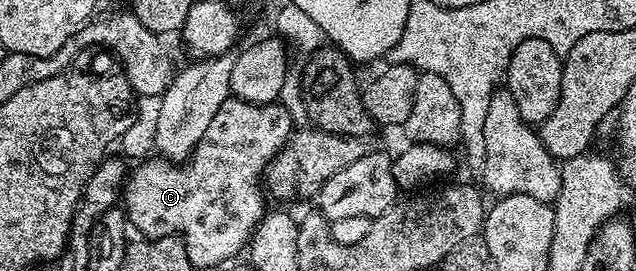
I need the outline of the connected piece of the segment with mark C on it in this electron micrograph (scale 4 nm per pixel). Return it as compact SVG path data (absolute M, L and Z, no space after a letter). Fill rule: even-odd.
M237 97L226 99L208 125L204 140L194 148L185 162L175 165L167 158L150 157L139 162L135 171L133 168L129 172L120 194L120 203L129 226L133 230L135 227L139 236L153 240L160 231L158 223L152 223L150 219L254 219L259 223L268 211L264 198L266 166L278 156L295 130L288 109L281 102L249 103Z

